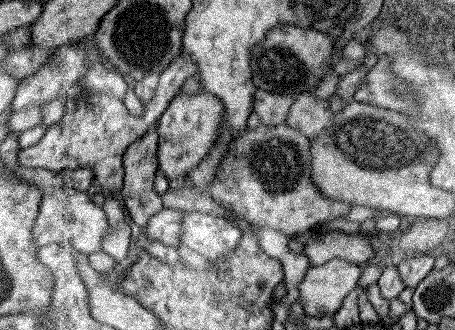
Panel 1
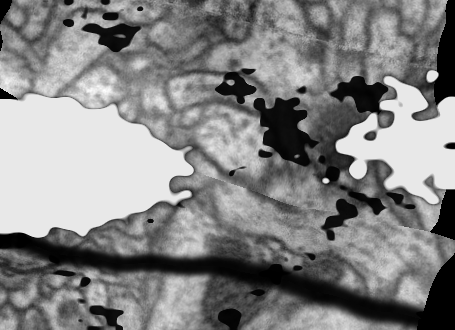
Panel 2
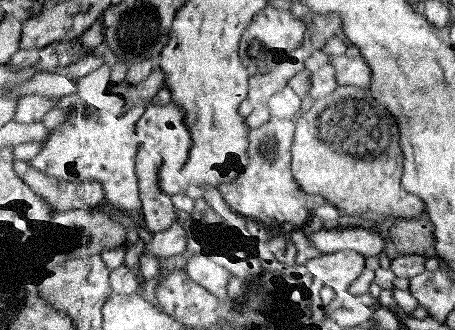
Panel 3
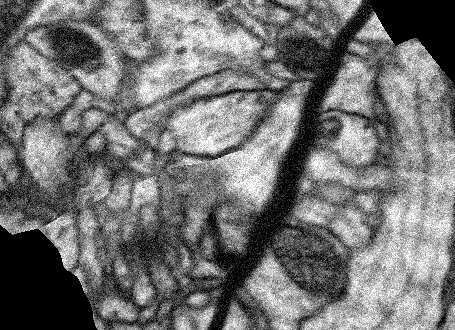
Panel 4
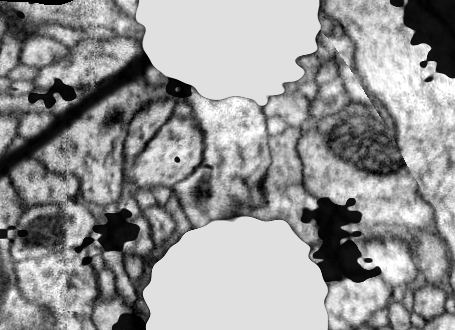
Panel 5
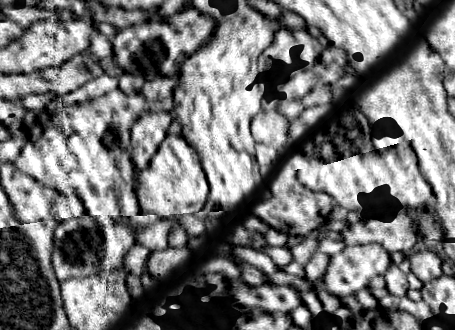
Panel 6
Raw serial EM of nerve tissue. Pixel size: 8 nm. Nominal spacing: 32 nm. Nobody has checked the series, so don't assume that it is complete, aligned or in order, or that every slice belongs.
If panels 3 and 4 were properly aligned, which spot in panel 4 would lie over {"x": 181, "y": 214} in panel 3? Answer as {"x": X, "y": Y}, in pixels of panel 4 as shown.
{"x": 155, "y": 144}

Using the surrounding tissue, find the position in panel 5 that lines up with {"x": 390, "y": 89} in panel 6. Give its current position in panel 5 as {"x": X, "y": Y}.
{"x": 410, "y": 85}

